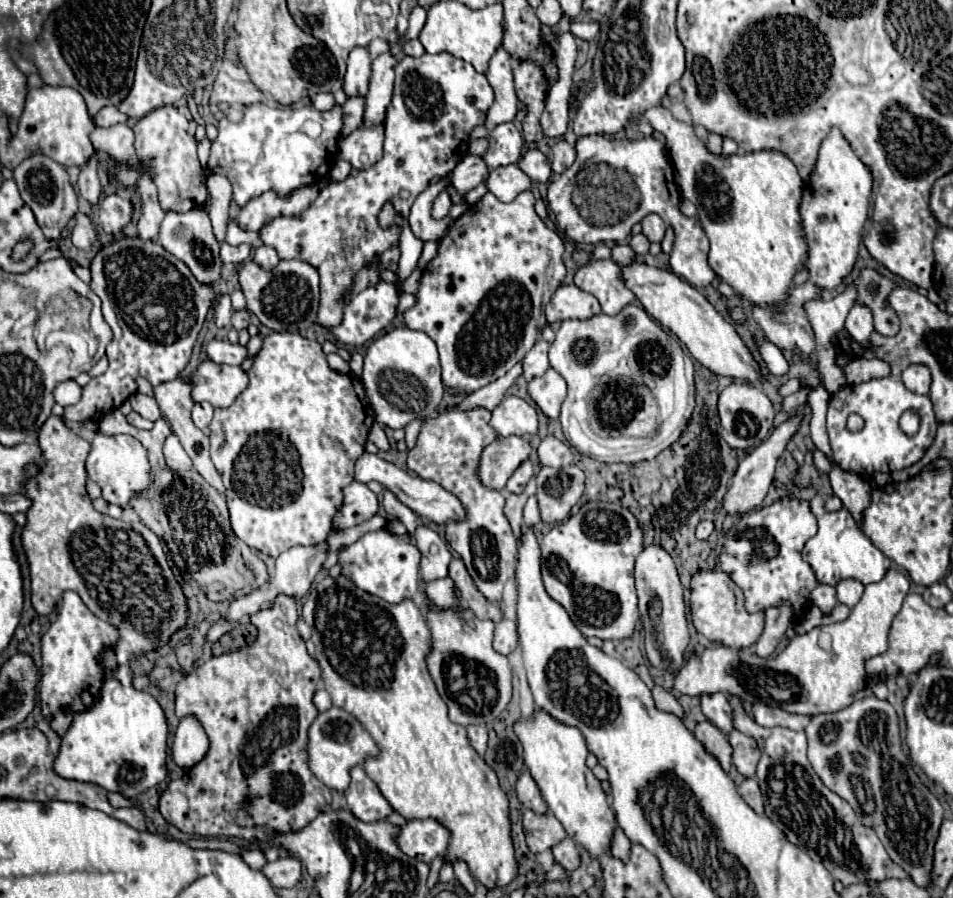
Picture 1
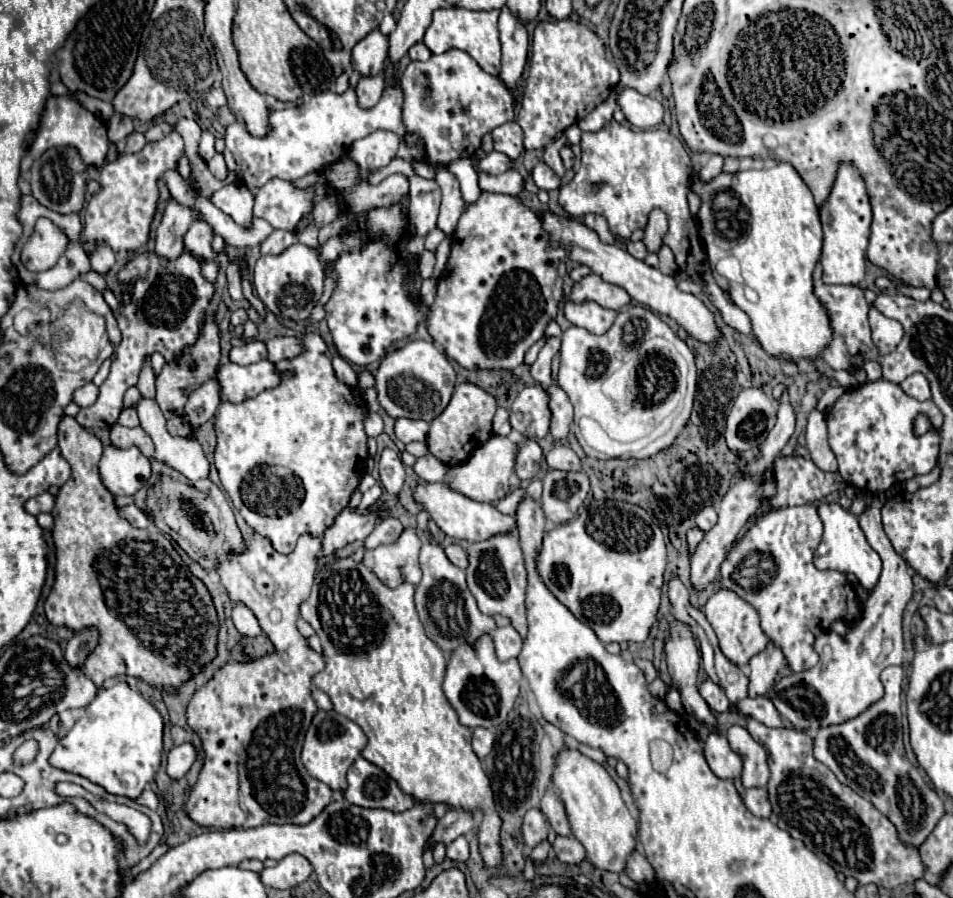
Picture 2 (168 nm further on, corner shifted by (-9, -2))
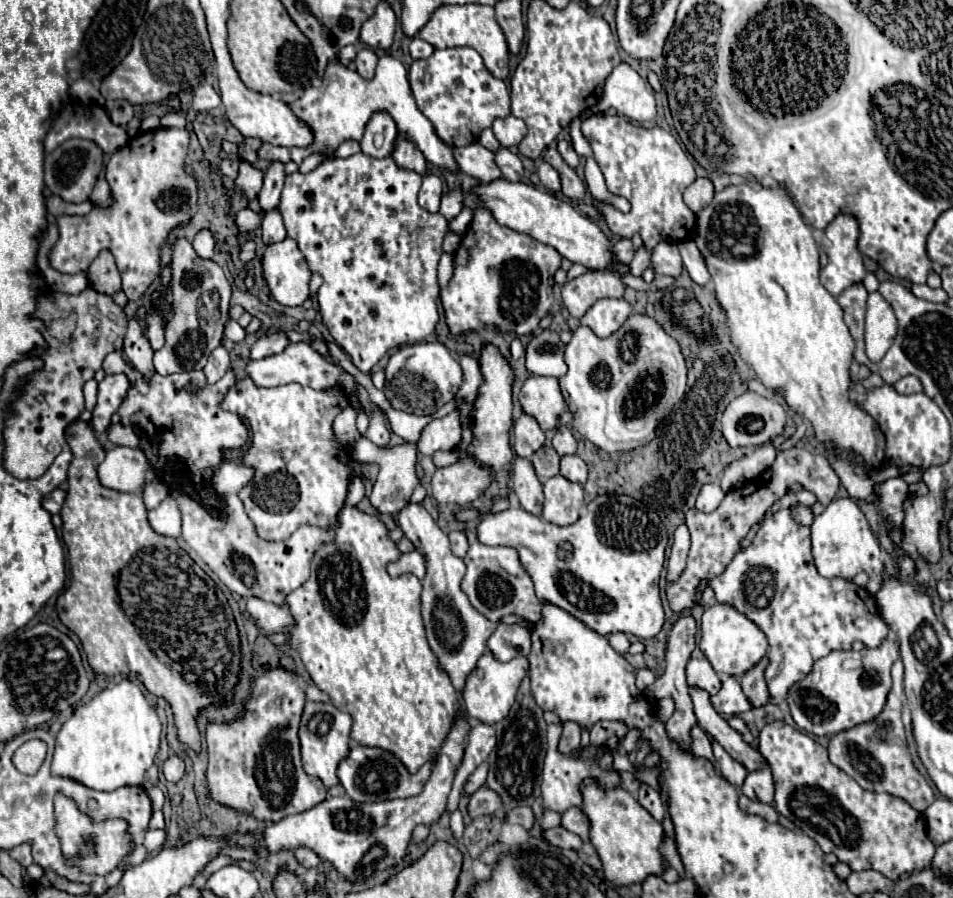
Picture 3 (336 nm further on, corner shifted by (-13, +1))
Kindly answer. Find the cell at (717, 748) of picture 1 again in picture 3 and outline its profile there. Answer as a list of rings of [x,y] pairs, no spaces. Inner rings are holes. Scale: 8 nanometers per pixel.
[[[713,740],[713,752],[715,752],[715,760],[717,760],[717,770],[719,774],[729,782],[733,784],[735,788],[741,788],[745,776],[747,776],[747,770],[737,762],[733,760],[715,740]]]

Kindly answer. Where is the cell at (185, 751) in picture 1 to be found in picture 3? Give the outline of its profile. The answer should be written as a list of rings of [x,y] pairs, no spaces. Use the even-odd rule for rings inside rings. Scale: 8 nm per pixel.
[[[169,756],[163,764],[163,774],[169,782],[181,780],[181,776],[185,774],[185,762],[179,756]]]

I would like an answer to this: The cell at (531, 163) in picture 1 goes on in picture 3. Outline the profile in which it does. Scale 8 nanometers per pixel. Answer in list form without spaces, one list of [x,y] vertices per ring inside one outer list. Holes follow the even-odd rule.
[[[543,162],[543,164],[537,168],[537,174],[539,174],[539,178],[541,178],[541,184],[543,184],[547,190],[557,192],[557,190],[561,188],[559,174],[557,174],[557,170],[555,170],[551,164]]]

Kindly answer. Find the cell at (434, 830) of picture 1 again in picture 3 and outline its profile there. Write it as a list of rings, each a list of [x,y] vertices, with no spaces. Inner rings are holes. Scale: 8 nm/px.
[[[485,784],[469,800],[469,814],[471,814],[471,818],[477,818],[481,814],[495,814],[495,812],[501,812],[501,810],[503,810],[503,802]]]

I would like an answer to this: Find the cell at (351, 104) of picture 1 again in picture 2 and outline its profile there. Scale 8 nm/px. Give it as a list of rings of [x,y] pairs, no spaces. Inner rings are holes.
[[[377,75],[377,77],[361,77],[359,83],[357,83],[357,87],[355,87],[359,107],[363,107],[363,109],[375,107],[375,103],[383,95],[383,87],[385,87],[383,85],[383,75]]]

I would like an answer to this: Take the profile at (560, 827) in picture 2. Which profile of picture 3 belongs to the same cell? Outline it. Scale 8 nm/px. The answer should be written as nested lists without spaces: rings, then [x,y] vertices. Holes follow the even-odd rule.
[[[569,808],[567,812],[563,812],[561,826],[577,834],[585,844],[589,844],[589,820],[581,808]]]

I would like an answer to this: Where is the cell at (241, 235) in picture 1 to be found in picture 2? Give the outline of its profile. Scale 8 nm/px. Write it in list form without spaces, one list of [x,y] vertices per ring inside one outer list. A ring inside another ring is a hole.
[[[227,183],[219,191],[215,191],[209,201],[235,219],[241,227],[251,227],[251,209],[253,209],[253,195],[247,187]]]

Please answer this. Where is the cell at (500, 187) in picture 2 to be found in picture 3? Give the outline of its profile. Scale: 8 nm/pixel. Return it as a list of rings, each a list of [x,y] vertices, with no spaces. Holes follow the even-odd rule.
[[[479,142],[463,146],[463,148],[453,148],[453,156],[455,156],[457,166],[465,174],[481,182],[491,182],[495,178],[501,178],[501,172],[493,162],[491,152],[485,146],[481,146]]]

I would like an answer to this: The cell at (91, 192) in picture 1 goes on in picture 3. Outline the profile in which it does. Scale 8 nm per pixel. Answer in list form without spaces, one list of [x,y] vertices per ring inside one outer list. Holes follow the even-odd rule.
[[[103,178],[95,184],[93,194],[89,196],[89,200],[91,200],[95,206],[101,206],[101,208],[111,206],[111,188],[109,188],[109,184],[107,184]]]

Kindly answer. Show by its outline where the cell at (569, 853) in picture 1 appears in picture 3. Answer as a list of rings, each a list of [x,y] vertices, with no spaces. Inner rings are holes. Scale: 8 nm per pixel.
[[[557,826],[557,828],[551,828],[551,830],[543,830],[543,838],[547,842],[551,842],[553,846],[557,848],[563,848],[563,850],[581,850],[583,842],[579,836],[575,836],[573,832],[565,830],[563,826]]]

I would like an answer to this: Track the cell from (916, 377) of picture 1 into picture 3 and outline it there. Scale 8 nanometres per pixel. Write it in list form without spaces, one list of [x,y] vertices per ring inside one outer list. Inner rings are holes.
[[[905,376],[905,378],[901,378],[899,382],[893,384],[893,388],[895,388],[899,394],[915,394],[915,392],[923,392],[923,386],[921,386],[921,382],[919,382],[915,376]]]

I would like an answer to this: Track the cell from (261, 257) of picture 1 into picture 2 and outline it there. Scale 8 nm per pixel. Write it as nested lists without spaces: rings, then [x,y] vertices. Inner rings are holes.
[[[275,229],[263,243],[261,243],[261,255],[281,255],[287,247],[291,247],[297,241],[297,235],[291,231],[279,231]]]

